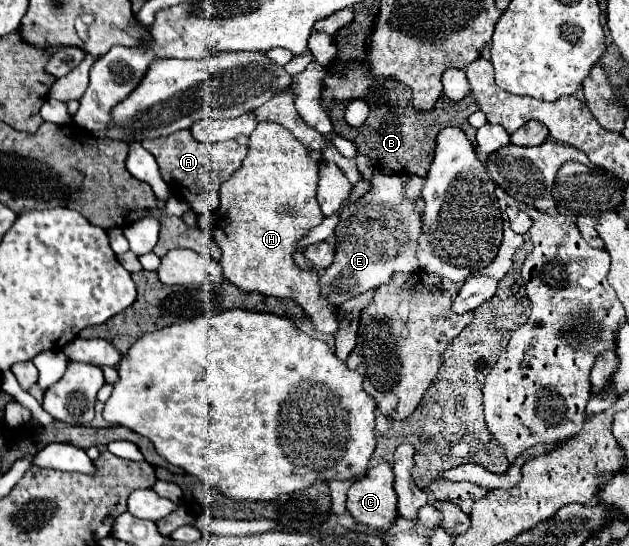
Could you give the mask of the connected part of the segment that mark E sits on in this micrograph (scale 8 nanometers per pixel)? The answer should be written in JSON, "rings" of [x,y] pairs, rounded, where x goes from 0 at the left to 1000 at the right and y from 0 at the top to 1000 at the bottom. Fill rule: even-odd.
{"rings":[[[596,311],[590,322],[593,344],[542,385],[542,403],[533,418],[533,480],[523,495],[507,502],[510,538],[523,546],[529,560],[596,531],[622,513],[628,498],[663,498],[663,436],[669,432],[669,396],[657,370],[647,370],[638,355],[638,341],[647,333],[644,319]]]}

